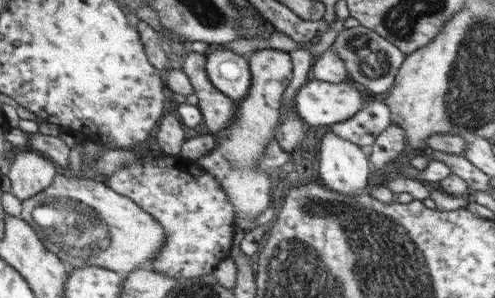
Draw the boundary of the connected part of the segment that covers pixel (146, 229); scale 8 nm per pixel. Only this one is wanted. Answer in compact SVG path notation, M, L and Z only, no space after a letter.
M58 174L51 187L30 199L24 199L21 204L23 211L19 217L34 227L48 250L55 252L60 260L71 267L94 265L126 275L152 264L167 241L166 230L150 212L141 208L131 197L119 195L104 182Z

